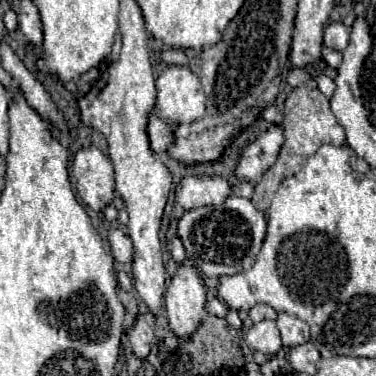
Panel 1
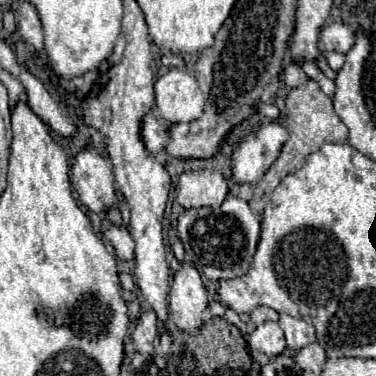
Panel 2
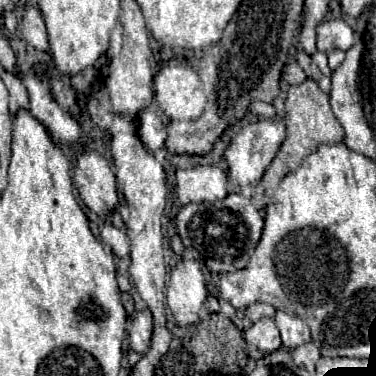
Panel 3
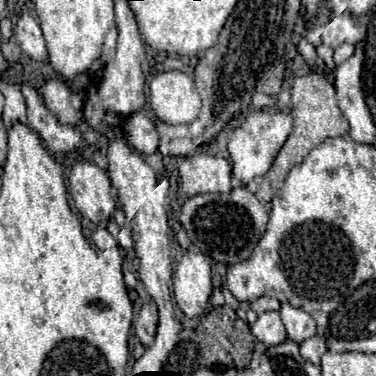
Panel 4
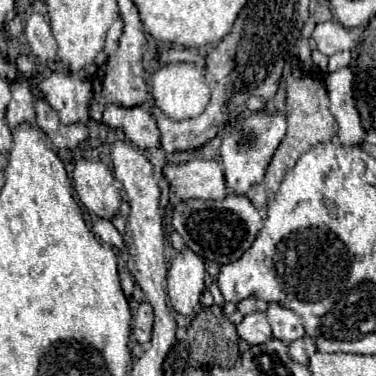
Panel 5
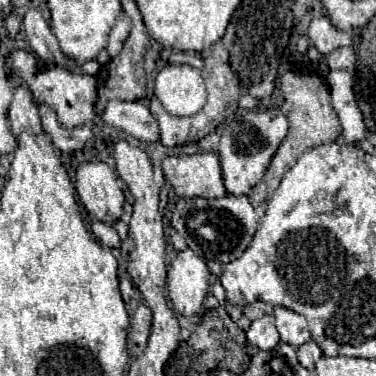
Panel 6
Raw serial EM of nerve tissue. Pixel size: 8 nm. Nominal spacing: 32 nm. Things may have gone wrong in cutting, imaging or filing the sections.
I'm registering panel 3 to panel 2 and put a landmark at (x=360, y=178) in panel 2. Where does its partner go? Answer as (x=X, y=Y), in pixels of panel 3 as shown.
(x=360, y=181)

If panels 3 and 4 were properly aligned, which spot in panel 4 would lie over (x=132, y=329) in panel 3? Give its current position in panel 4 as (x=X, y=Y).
(x=138, y=323)

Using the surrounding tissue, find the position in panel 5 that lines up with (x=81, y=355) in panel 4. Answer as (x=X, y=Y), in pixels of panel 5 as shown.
(x=79, y=357)

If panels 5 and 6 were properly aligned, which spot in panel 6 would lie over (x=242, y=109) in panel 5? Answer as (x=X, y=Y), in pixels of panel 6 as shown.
(x=239, y=109)

